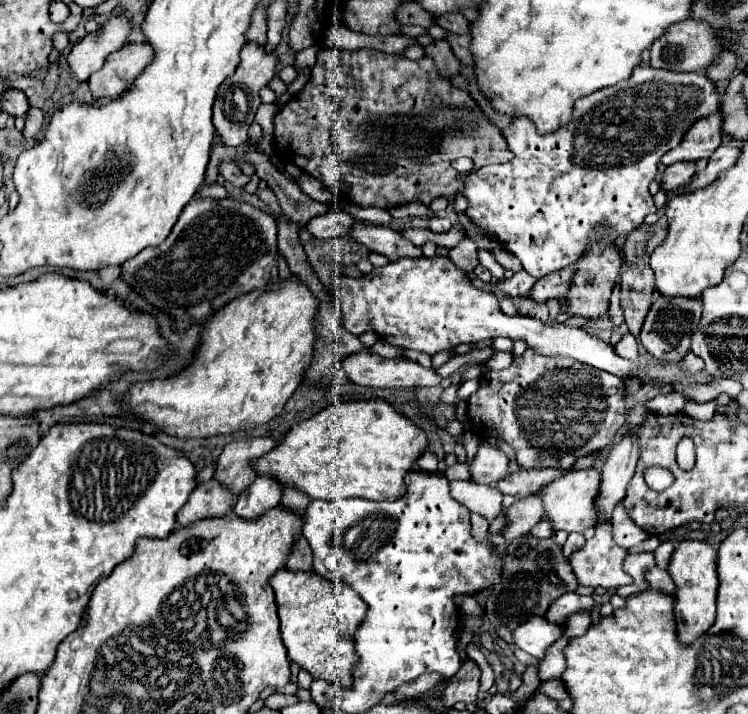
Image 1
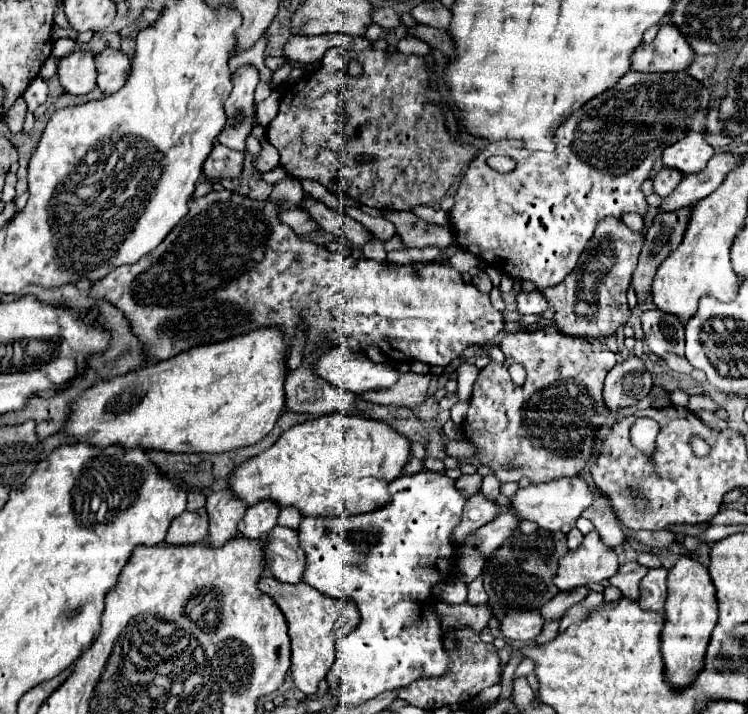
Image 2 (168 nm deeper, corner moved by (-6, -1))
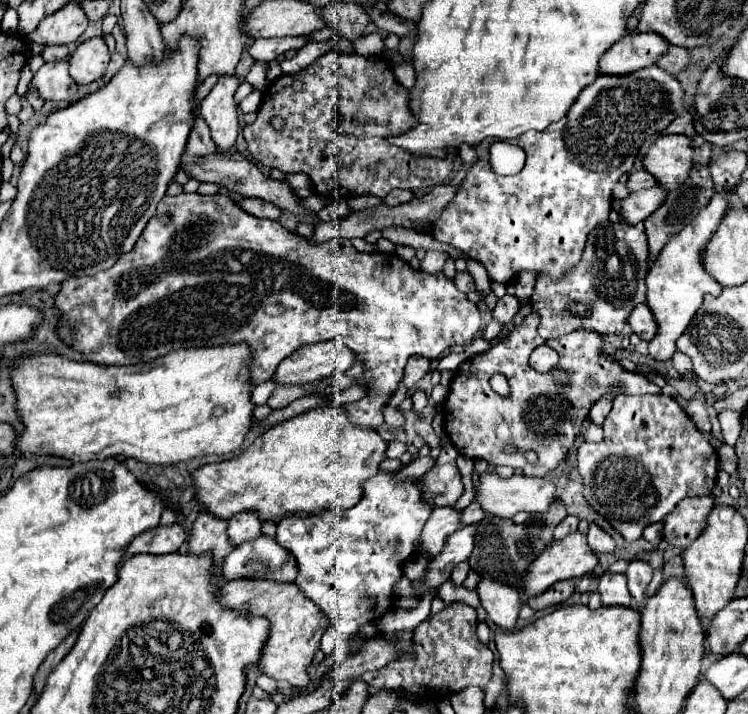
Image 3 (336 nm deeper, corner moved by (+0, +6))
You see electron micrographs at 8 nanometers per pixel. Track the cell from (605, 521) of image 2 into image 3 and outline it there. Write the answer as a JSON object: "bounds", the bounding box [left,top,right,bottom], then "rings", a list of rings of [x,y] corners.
{"bounds":[587,525,615,553],"rings":[[[591,525],[589,527],[589,533],[587,533],[587,543],[591,547],[591,551],[595,553],[613,553],[615,549],[615,541],[611,535],[607,535],[601,527],[597,525]]]}

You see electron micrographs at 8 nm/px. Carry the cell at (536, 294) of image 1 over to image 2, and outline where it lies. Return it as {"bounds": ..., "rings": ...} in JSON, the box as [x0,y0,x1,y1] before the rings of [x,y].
{"bounds":[517,292,547,314],"rings":[[[519,292],[517,296],[517,310],[521,314],[541,314],[547,310],[547,298],[543,298],[543,292]]]}

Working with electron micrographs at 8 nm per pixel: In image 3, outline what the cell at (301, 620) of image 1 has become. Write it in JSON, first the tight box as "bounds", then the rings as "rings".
{"bounds":[219,579,325,689],"rings":[[[235,579],[221,585],[219,603],[227,609],[245,611],[257,617],[263,615],[265,619],[269,619],[269,637],[263,645],[261,657],[255,663],[259,671],[297,689],[305,689],[309,685],[307,665],[313,661],[313,655],[319,649],[321,635],[325,633],[325,615],[317,611],[317,605],[311,599],[305,599],[305,595],[297,591],[295,583],[287,585],[265,579]]]}

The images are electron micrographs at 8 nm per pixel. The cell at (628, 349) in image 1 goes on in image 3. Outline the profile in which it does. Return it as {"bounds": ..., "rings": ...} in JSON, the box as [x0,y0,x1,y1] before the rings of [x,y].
{"bounds":[589,397,613,425],"rings":[[[605,397],[605,399],[599,399],[593,407],[591,407],[591,411],[589,411],[589,421],[591,423],[595,423],[595,425],[603,425],[603,421],[605,421],[605,417],[609,415],[609,407],[611,407],[611,401],[613,401],[613,397]]]}

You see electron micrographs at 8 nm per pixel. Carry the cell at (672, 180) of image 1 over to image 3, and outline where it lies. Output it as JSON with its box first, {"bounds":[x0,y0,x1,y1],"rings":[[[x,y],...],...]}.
{"bounds":[627,169,655,193],"rings":[[[645,169],[633,171],[633,173],[629,175],[629,181],[627,181],[627,189],[629,189],[629,193],[641,191],[641,189],[649,189],[649,187],[655,187],[655,179],[653,179]]]}

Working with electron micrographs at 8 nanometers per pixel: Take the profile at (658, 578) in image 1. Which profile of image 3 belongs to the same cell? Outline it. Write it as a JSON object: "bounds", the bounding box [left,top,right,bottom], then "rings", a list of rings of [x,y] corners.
{"bounds":[625,561,653,603],"rings":[[[631,561],[625,575],[627,575],[627,587],[629,587],[633,601],[637,603],[647,601],[645,589],[653,577],[653,567],[647,561]]]}

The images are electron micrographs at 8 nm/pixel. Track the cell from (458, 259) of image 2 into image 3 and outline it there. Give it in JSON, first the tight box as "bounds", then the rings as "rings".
{"bounds":[421,251,447,273],"rings":[[[427,251],[425,259],[421,261],[421,271],[423,273],[439,273],[445,265],[445,259],[447,259],[447,253],[441,253],[441,251]]]}

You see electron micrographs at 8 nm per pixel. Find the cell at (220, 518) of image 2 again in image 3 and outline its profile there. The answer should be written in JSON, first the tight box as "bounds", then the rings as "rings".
{"bounds":[189,511,233,567],"rings":[[[205,511],[199,513],[191,529],[189,553],[191,555],[209,553],[213,559],[213,567],[217,567],[231,551],[233,551],[233,545],[227,539],[227,521],[217,519]]]}

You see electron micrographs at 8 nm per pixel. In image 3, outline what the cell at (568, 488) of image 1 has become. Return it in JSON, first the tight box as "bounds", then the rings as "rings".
{"bounds":[473,469,555,519],"rings":[[[487,469],[481,473],[479,481],[473,483],[473,491],[475,497],[473,501],[477,501],[481,505],[481,509],[489,515],[495,517],[505,517],[511,519],[517,511],[545,511],[545,507],[549,507],[549,503],[555,501],[555,485],[547,479],[535,479],[535,477],[527,477],[527,475],[511,475],[507,479],[501,479],[497,471]]]}

